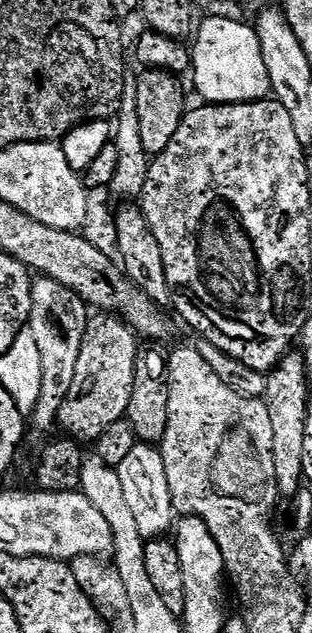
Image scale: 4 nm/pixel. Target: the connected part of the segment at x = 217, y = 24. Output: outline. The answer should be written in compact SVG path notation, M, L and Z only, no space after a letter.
M209 16L202 19L195 29L195 39L191 44L193 84L202 101L211 104L246 104L266 99L270 95L267 65L263 62L263 50L254 29L241 20L229 16Z

